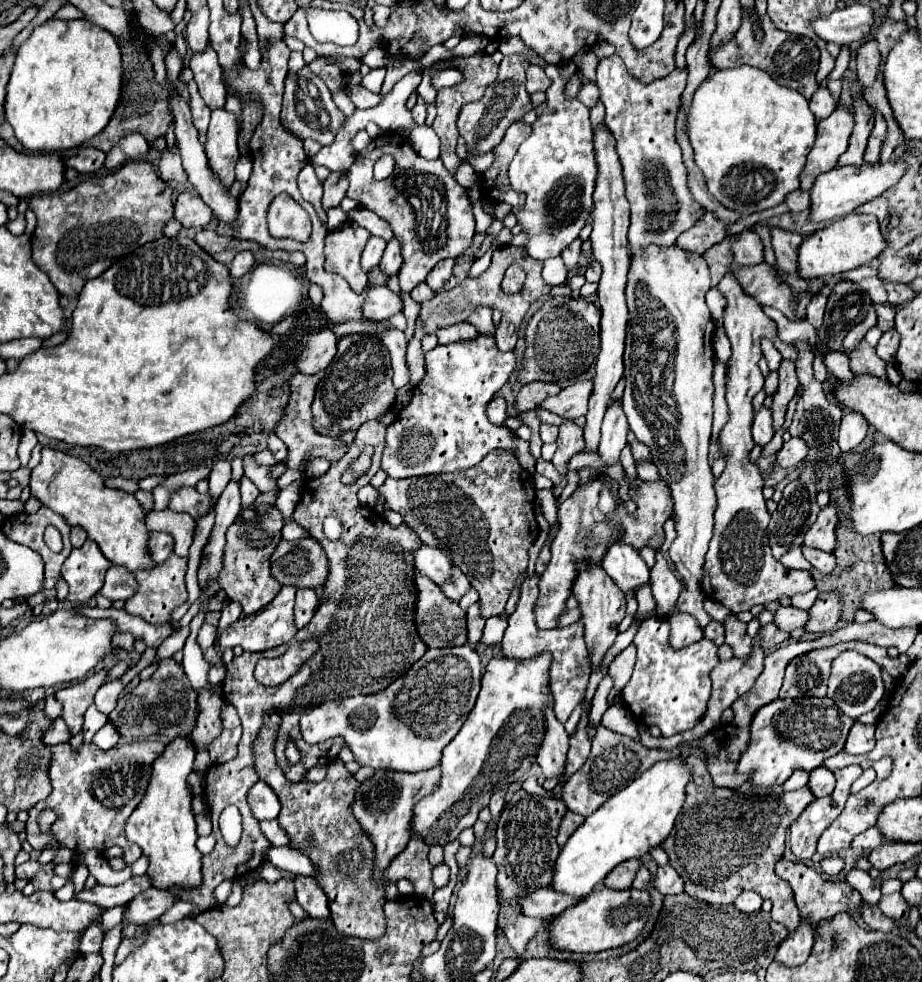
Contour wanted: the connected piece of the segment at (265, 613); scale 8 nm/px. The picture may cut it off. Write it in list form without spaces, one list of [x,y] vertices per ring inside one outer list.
[[[285,584],[279,594],[263,608],[259,610],[259,614],[251,614],[247,618],[241,618],[237,622],[233,622],[229,628],[225,628],[221,634],[217,634],[217,646],[223,652],[225,648],[235,648],[241,646],[247,652],[263,652],[281,644],[287,644],[297,628],[293,624],[293,604],[295,604],[295,592],[297,588],[293,584]]]

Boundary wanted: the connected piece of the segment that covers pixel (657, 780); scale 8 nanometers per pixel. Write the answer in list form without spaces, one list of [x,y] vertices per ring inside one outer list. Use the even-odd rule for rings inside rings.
[[[679,756],[671,762],[659,762],[651,766],[651,770],[643,772],[635,782],[611,796],[569,836],[567,844],[557,856],[553,880],[549,886],[557,892],[583,898],[595,888],[595,884],[605,880],[605,876],[617,864],[629,858],[641,858],[651,848],[659,846],[671,832],[675,818],[683,806],[683,788],[689,778],[691,774],[687,770],[687,764]]]

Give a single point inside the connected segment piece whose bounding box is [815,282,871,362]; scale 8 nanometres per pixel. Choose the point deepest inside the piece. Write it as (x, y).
(848, 304)

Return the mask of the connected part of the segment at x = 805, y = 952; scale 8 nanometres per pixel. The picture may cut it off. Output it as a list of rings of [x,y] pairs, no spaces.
[[[801,918],[801,924],[797,926],[797,930],[779,946],[775,960],[783,962],[785,966],[799,966],[803,964],[809,954],[811,954],[811,946],[813,946],[813,924],[809,918]]]

